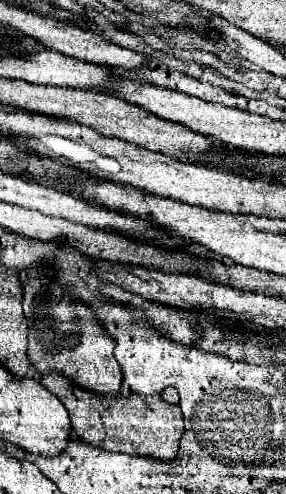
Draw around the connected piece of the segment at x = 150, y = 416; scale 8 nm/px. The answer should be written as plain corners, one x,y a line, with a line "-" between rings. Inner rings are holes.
48,374
40,382
68,410
74,438
98,446
106,452
110,450
130,456
160,458
164,462
172,462
176,458
178,444
184,434
184,420
180,408
168,404
162,396
148,396
148,398
140,394
130,394
128,398
98,396
92,392
84,392
78,386
72,386
72,382
68,382
60,374

